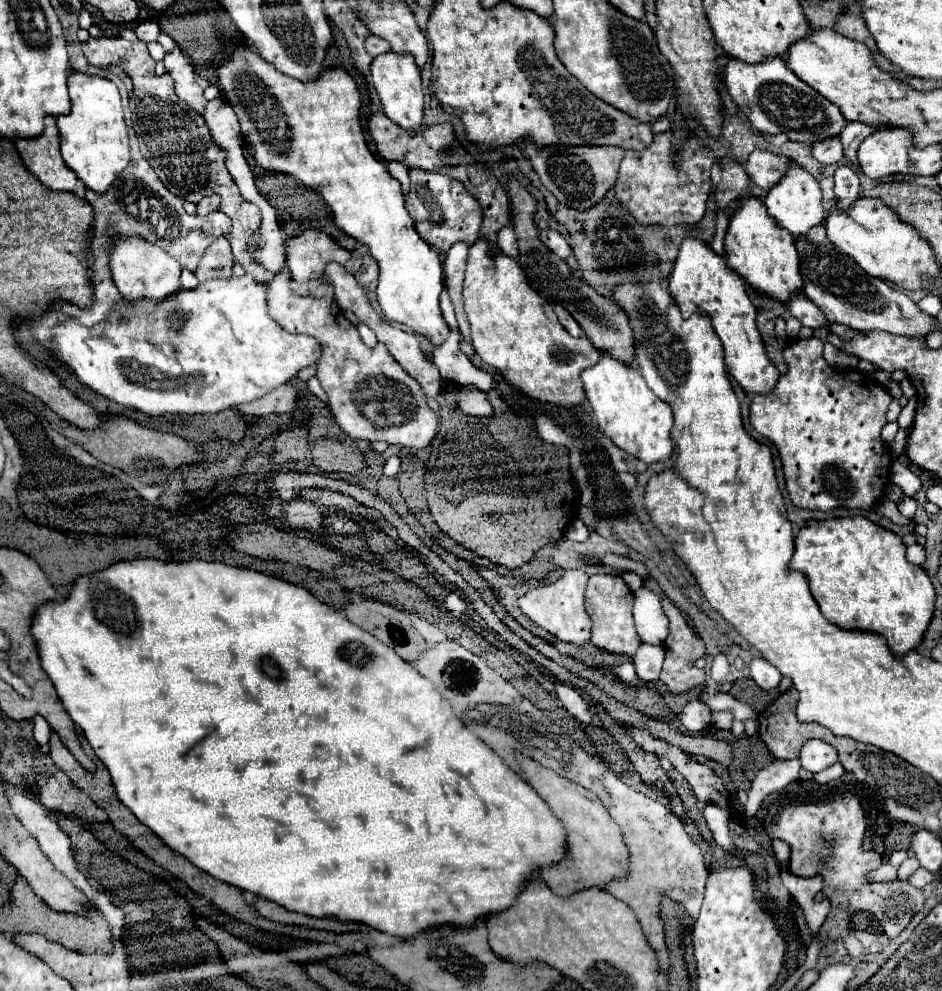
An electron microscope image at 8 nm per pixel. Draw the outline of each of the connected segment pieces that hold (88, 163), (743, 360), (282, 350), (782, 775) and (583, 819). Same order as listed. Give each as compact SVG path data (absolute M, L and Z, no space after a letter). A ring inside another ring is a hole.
M71 72L69 96L71 96L71 114L57 118L59 122L57 126L61 128L63 160L89 190L105 194L113 184L113 180L117 178L117 174L121 174L131 160L119 90L111 80Z
M685 238L669 276L669 294L683 318L689 318L693 312L711 318L711 326L725 350L725 368L747 394L769 394L775 388L779 370L765 352L763 338L755 324L757 310L745 294L745 282L725 266L725 258L717 256L705 242Z
M243 274L243 276L233 276L233 278L213 278L213 280L207 280L205 284L201 284L197 290L181 290L177 296L165 300L161 306L153 306L151 302L123 302L119 306L115 306L111 312L109 312L109 318L107 322L103 322L101 326L93 326L93 328L85 328L81 326L77 320L73 318L67 318L63 322L59 322L55 328L53 328L53 352L55 356L65 362L75 374L77 378L87 384L89 388L93 388L97 394L121 404L121 406L131 406L139 412L145 412L149 416L161 416L161 414L187 414L187 416L193 416L193 414L217 414L225 408L233 408L233 406L239 406L239 404L245 404L245 402L251 402L251 400L257 400L261 396L265 396L267 392L275 390L277 386L281 384L287 384L289 380L293 380L297 376L299 370L307 368L307 366L313 366L317 364L317 360L321 358L321 344L313 338L313 336L303 336L303 334L291 334L287 330L283 330L267 312L267 288L259 282L253 280L251 274ZM175 306L181 306L183 312L187 314L187 320L183 322L181 330L169 330L167 328L167 316L171 314L171 310Z
M797 758L795 760L775 760L767 768L759 770L753 784L751 784L751 790L749 790L745 816L747 818L755 816L759 804L771 792L777 792L777 790L785 788L787 784L799 780L799 770L801 770L801 762Z
M521 758L521 776L529 784L533 784L541 798L545 798L553 814L561 818L567 830L569 856L565 858L565 862L541 870L541 878L557 896L567 898L595 886L605 890L611 880L629 876L629 850L625 846L621 828L615 824L615 820L609 816L609 812L593 792L583 790L575 782L557 776L557 772L541 766L539 762L533 762L531 758Z

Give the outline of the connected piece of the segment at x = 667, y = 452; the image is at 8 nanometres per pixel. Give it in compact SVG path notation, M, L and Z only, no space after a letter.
M603 354L595 366L581 372L581 380L585 384L585 394L601 434L617 448L643 460L645 464L665 462L673 454L673 412L667 402L649 390L637 368L631 368L623 362L617 362L609 354Z

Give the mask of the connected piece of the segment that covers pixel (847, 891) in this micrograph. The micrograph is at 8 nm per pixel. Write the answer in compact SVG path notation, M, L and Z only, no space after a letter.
M848 794L838 796L827 804L797 804L786 806L779 814L779 820L767 828L771 838L783 840L791 848L789 872L801 878L821 876L823 878L823 896L831 900L831 912L821 926L821 940L843 940L851 956L859 954L859 945L849 934L849 922L855 912L873 914L885 934L895 938L909 920L923 908L923 892L913 888L907 880L875 882L867 874L877 870L883 862L881 854L865 852L863 838L869 825L865 806L857 796Z

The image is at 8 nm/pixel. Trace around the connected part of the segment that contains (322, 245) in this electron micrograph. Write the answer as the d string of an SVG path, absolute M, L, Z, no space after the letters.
M307 230L303 236L293 238L287 244L287 268L297 282L321 280L323 284L329 284L325 278L325 266L329 262L339 262L343 266L349 258L351 254L347 250L317 230Z

